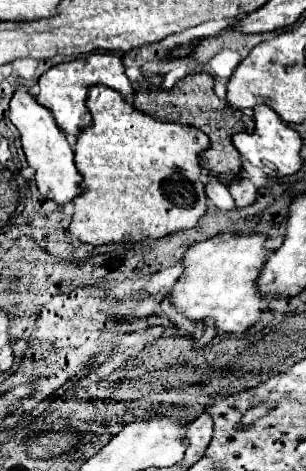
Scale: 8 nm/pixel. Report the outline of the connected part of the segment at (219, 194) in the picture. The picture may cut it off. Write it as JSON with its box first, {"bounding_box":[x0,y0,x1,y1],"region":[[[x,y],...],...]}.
{"bounding_box":[206,178,236,210],"region":[[[210,178],[208,186],[206,186],[206,194],[208,194],[210,202],[220,210],[234,210],[236,208],[236,204],[228,192],[228,186],[218,182],[218,178]]]}

